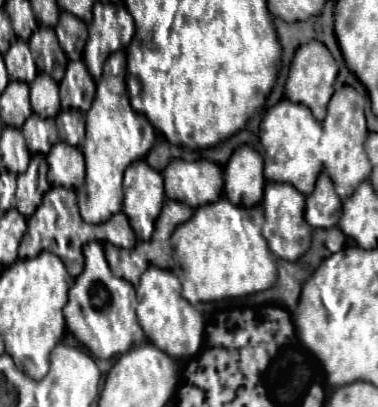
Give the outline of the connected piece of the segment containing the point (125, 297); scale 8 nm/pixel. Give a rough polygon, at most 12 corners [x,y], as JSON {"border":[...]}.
{"border":[[98,242],[68,292],[68,330],[108,360],[144,332],[138,284],[116,278]]}

